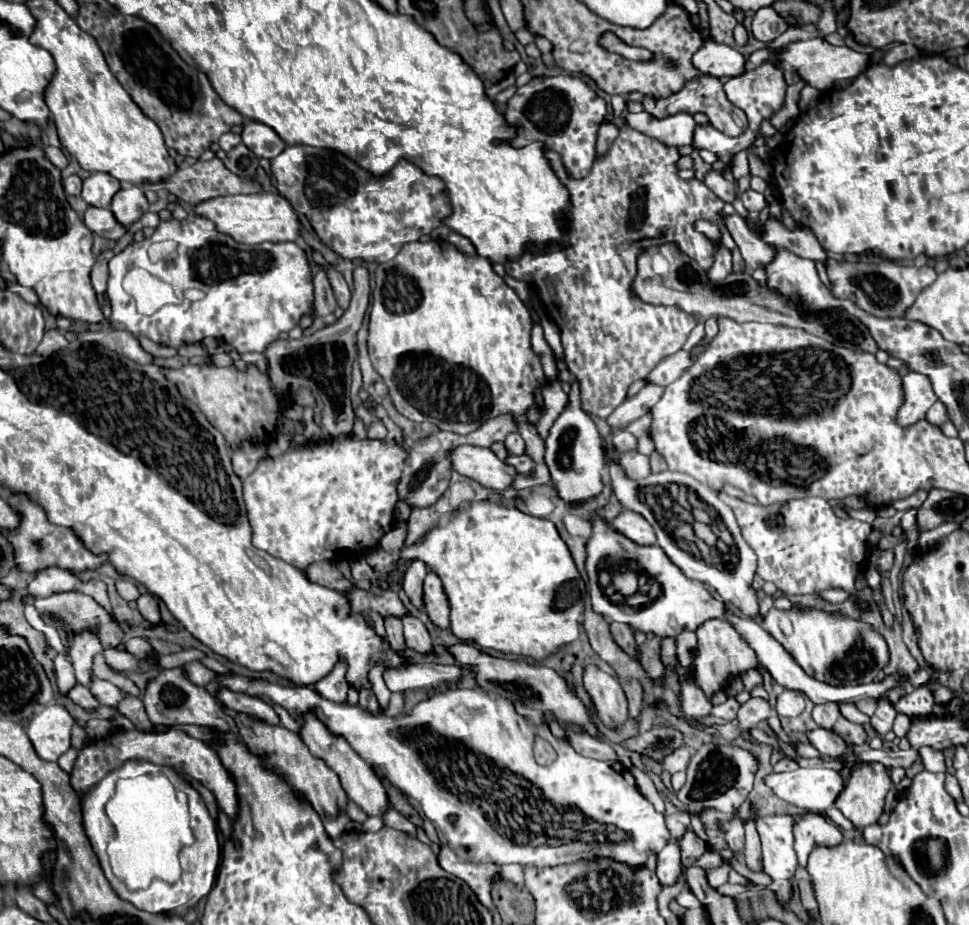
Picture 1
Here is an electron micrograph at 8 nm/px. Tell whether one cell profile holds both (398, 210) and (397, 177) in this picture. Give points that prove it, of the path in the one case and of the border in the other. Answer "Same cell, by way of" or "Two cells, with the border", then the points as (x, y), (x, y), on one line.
Same cell, by way of (401, 194)

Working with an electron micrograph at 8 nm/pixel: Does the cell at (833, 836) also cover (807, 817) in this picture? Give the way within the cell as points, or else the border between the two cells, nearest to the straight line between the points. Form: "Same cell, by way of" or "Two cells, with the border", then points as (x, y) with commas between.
Same cell, by way of (820, 827)

